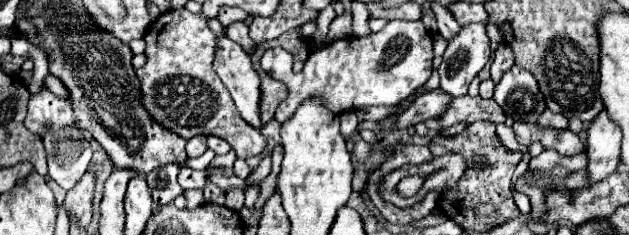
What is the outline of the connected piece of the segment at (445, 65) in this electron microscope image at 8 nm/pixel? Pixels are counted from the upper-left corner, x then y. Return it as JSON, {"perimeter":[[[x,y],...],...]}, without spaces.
{"perimeter":[[[466,24],[460,32],[448,42],[448,48],[442,56],[440,88],[452,96],[468,94],[468,86],[474,76],[484,68],[492,54],[490,38],[486,24]]]}

